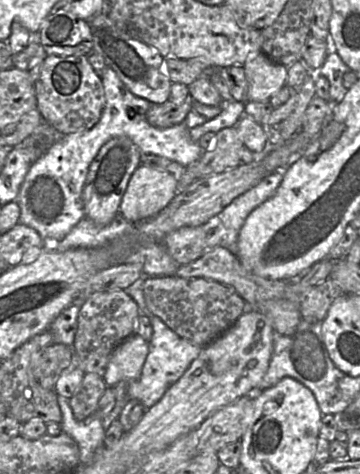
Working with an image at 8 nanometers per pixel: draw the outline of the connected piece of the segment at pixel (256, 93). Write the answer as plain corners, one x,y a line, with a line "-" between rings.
262,50
250,55
243,65
249,100
269,101
287,83
288,67
272,60

